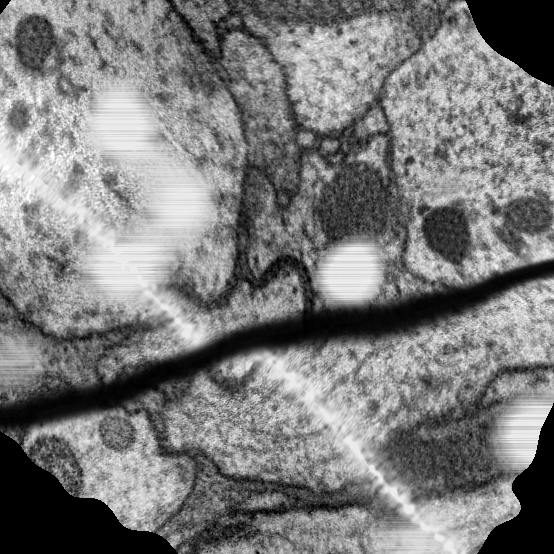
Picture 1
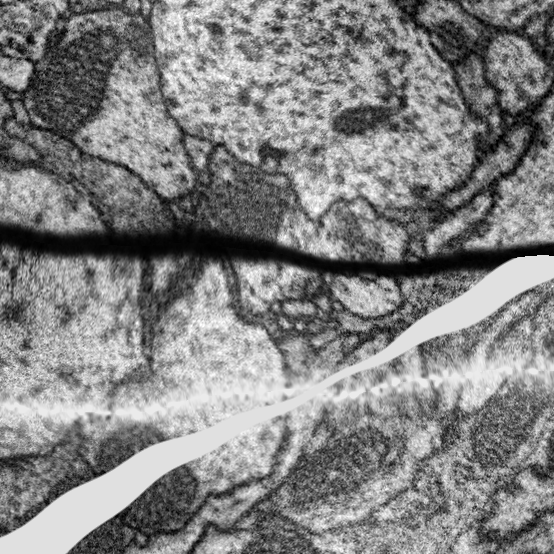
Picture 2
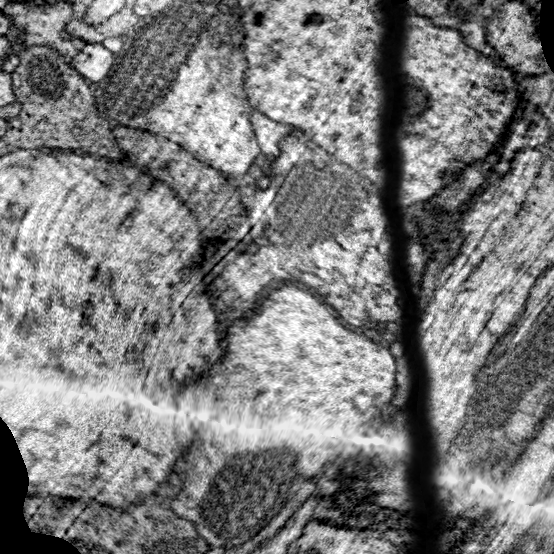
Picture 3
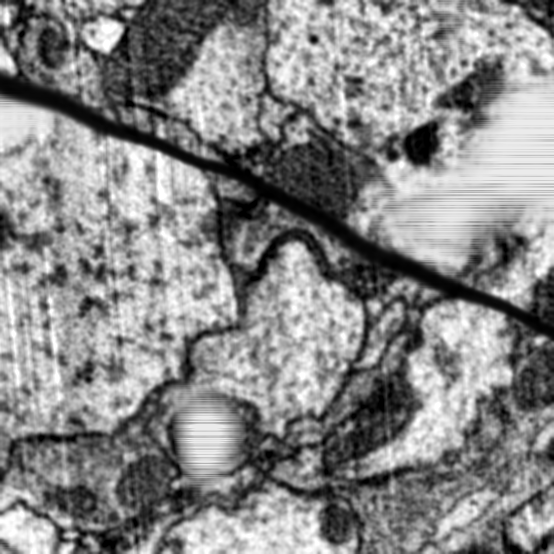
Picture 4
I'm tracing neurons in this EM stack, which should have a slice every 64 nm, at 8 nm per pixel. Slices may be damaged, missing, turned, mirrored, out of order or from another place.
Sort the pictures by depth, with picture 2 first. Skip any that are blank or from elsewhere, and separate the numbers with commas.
2, 4, 3, 1

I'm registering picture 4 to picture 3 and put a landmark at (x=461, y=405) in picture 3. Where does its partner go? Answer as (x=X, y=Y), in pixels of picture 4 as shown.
(x=510, y=378)

